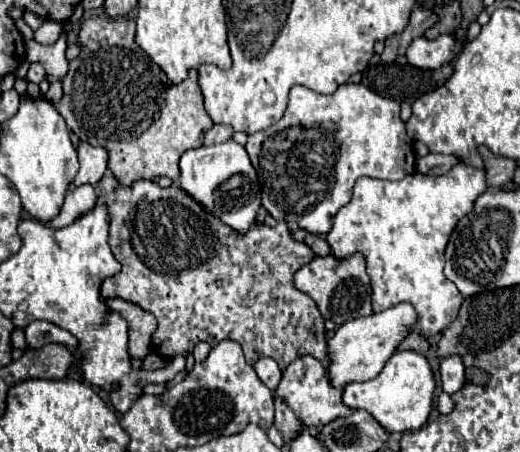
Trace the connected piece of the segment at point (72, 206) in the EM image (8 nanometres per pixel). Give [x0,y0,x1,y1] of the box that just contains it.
[49,184,95,230]

